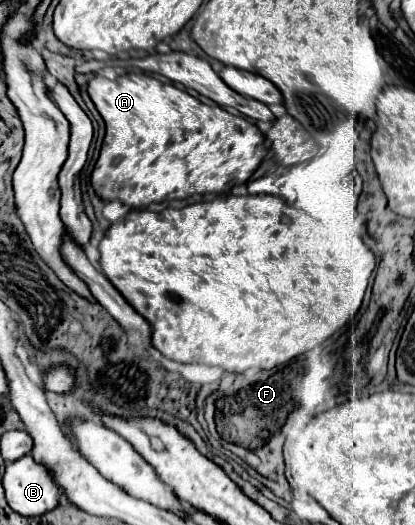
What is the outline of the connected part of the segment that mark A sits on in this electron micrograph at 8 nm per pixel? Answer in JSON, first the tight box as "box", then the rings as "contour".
{"box":[89,74,265,208],"contour":[[[123,74],[115,80],[95,76],[89,82],[89,96],[107,128],[99,160],[91,174],[91,184],[103,200],[117,198],[131,208],[139,208],[193,194],[225,194],[233,186],[247,182],[265,156],[263,134],[253,122],[233,116],[221,106],[205,104],[175,84],[159,82],[149,74]]]}

